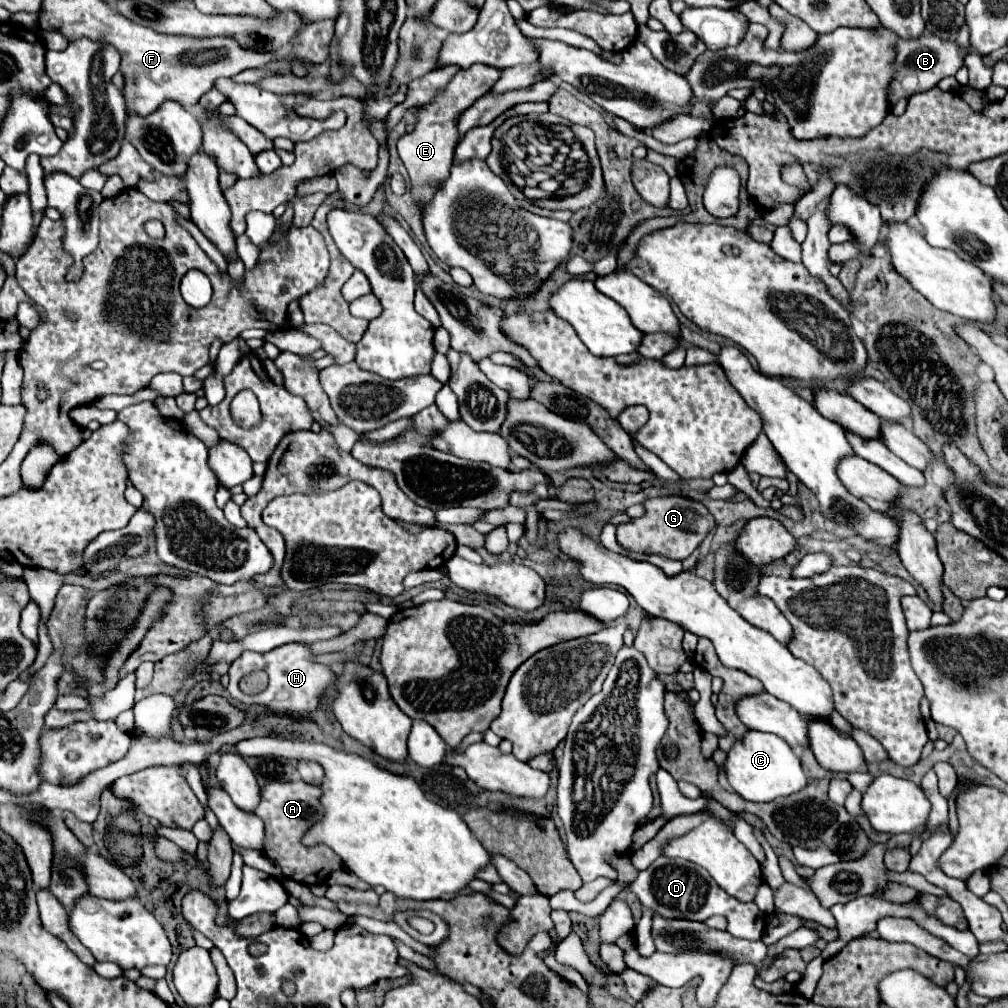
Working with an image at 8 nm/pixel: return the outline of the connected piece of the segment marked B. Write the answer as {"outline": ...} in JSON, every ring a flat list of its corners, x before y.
{"outline":[[922,34,920,38,912,40,898,40,898,58,896,58,896,80,888,92,890,104,896,104,904,96,912,96,918,92,926,92,934,88,942,78,954,76,964,66,964,56,976,52,972,46,960,48,954,40,942,40,936,34]]}

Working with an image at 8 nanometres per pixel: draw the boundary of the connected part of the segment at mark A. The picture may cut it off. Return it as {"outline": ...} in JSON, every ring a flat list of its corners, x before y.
{"outline":[[302,780,298,782,268,782,262,788,260,804,256,806,254,814,264,820,266,838,264,838,264,856,272,858,276,864,280,864,282,874,286,878,292,878,300,884,322,884,332,870,342,868,340,856,336,856,328,846,312,846,304,848,300,844,300,836,314,824,314,820,320,820,322,808,320,808,320,788,306,784]]}

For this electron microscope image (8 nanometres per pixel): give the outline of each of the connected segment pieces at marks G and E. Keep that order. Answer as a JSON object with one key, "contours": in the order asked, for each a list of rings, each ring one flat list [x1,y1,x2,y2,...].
{"contours":[[[660,496,644,500,646,514,642,518,618,524,618,542,636,552,662,554,674,560,688,558,706,538,706,534,716,526,714,516,702,502,684,498,684,496]],[[472,64,468,70,456,72,456,76,448,82,448,86,440,90,432,102,418,108,414,130,398,140,398,154,410,174,412,194,418,208,422,208,422,204,432,198,436,186,442,184,444,178,448,178,450,166,454,162,454,150,456,144,460,142,460,132,456,128,458,118,480,96,488,94,494,88,492,84,496,84,500,74,502,74,500,68,490,68,488,64]]]}

